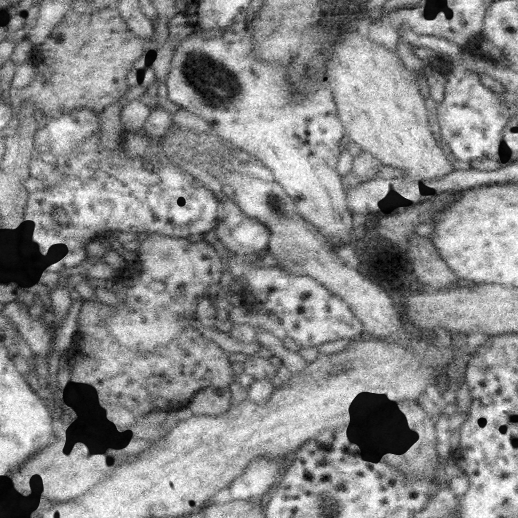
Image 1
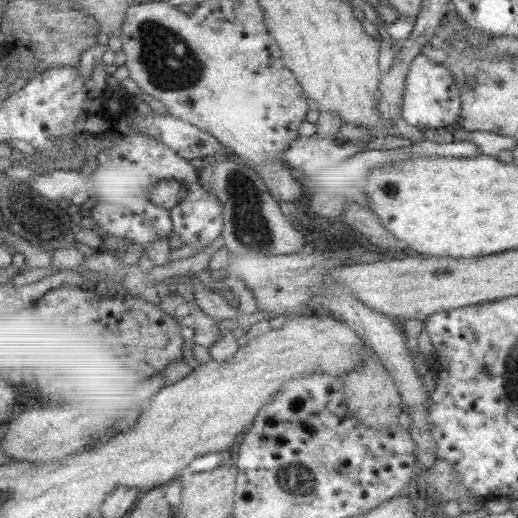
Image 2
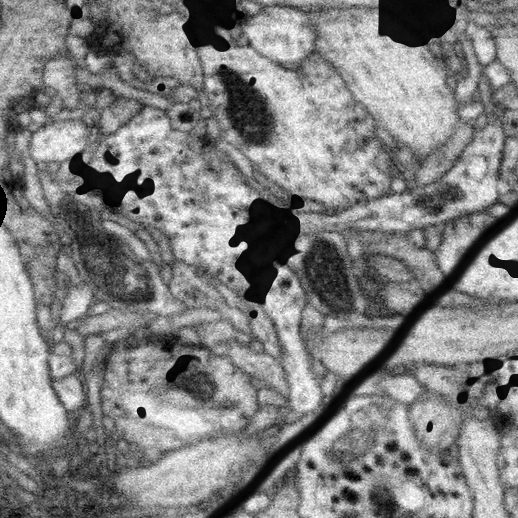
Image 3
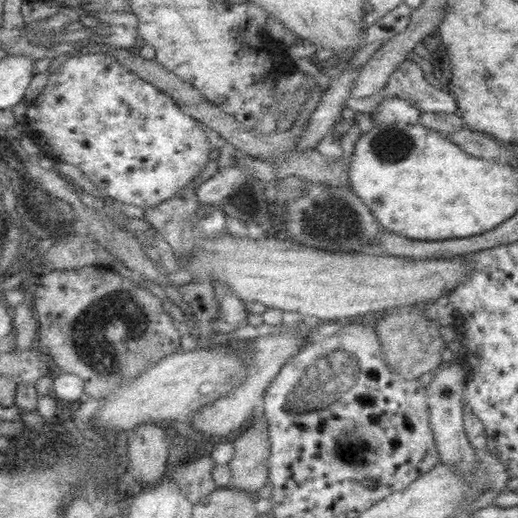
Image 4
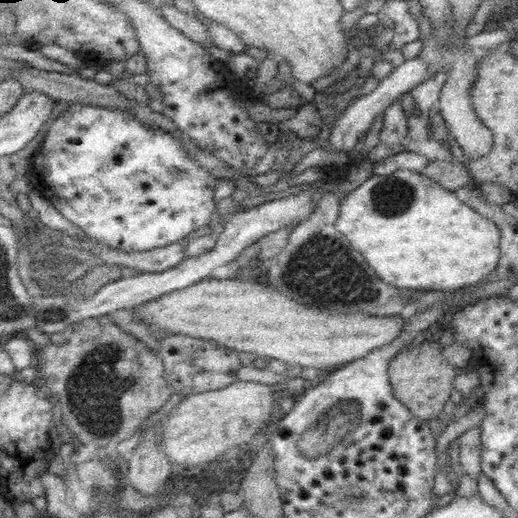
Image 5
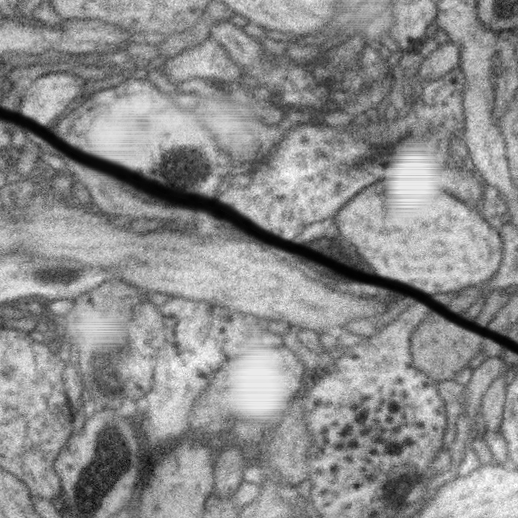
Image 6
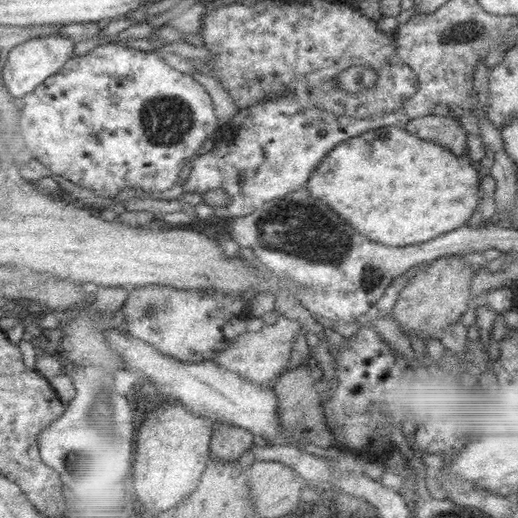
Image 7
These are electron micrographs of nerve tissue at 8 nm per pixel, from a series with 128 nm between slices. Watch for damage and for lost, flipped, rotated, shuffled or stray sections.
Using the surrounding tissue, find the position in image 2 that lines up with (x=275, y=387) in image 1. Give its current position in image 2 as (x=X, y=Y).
(x=241, y=363)

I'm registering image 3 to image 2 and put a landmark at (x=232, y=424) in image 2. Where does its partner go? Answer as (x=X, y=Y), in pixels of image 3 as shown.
(x=290, y=464)

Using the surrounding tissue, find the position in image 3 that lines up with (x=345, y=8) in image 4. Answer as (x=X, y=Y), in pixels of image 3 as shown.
(x=418, y=81)

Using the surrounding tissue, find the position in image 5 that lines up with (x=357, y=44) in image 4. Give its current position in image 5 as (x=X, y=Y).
(x=359, y=95)

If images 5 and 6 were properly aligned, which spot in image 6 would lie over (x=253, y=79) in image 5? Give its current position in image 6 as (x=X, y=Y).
(x=270, y=74)

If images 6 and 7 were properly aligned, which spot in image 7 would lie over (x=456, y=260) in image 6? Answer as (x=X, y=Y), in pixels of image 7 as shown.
(x=445, y=206)

